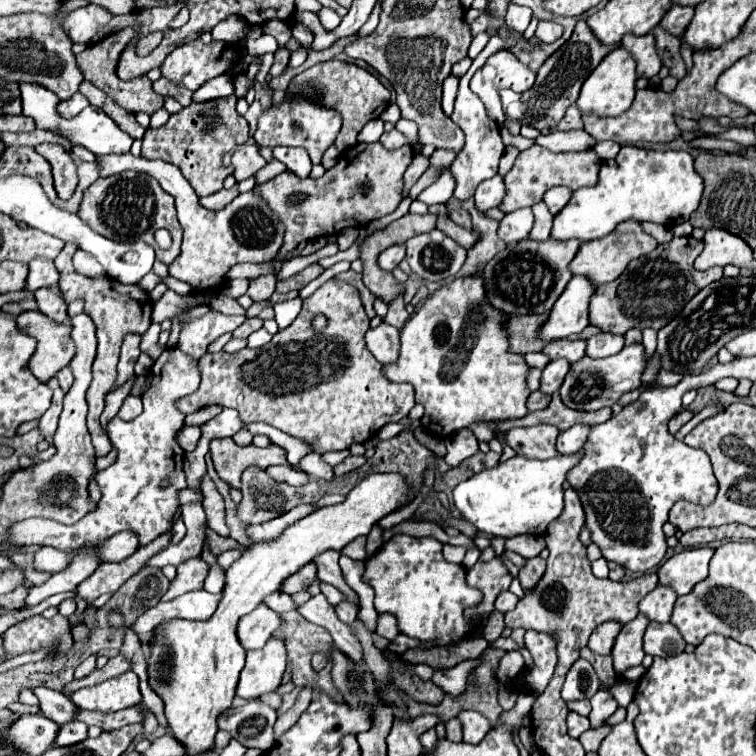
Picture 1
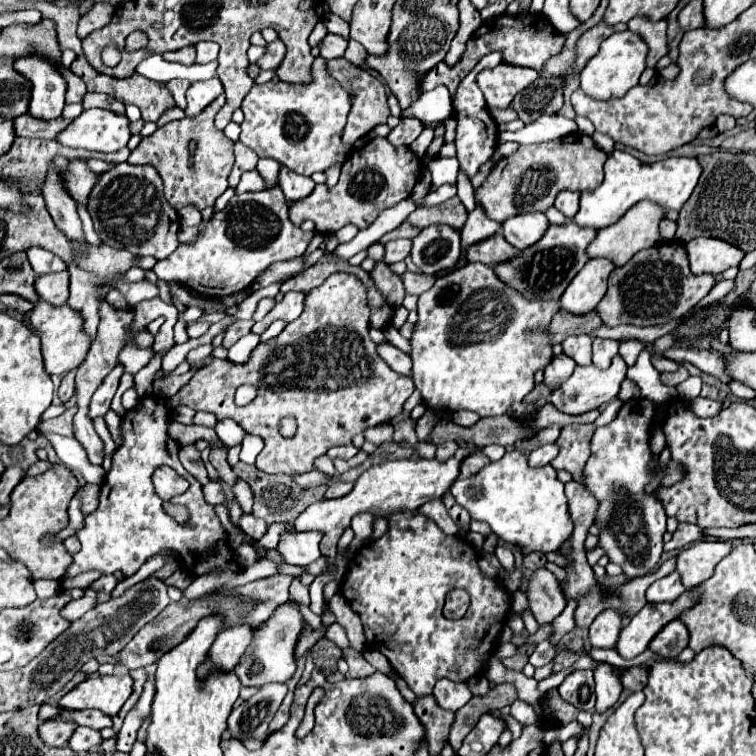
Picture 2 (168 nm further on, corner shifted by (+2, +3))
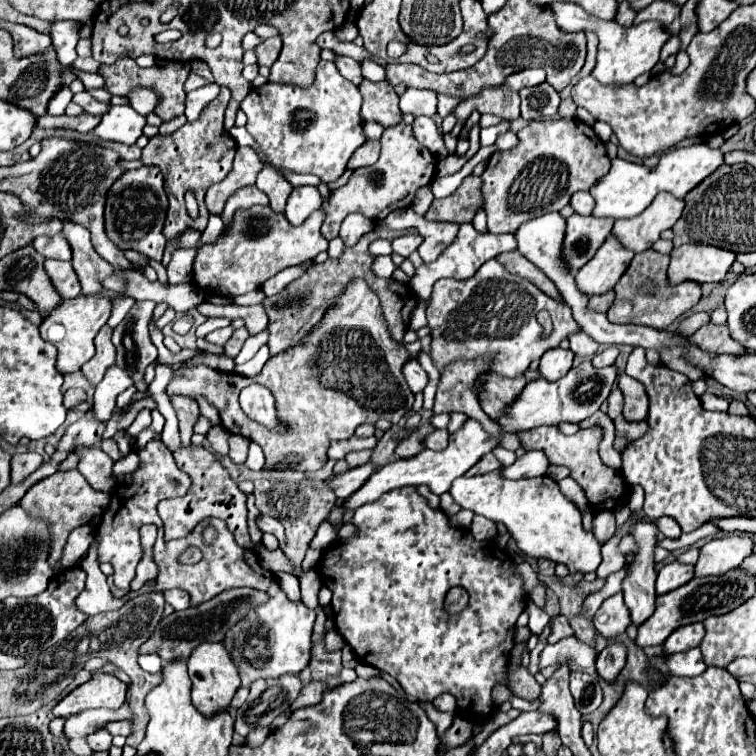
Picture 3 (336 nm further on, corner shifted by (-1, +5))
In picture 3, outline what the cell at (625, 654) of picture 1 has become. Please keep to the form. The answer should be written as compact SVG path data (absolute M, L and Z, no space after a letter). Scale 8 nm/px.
M731 569L725 575L711 575L711 577L699 577L699 579L691 579L689 583L685 583L683 587L667 593L667 595L659 595L657 597L657 607L655 613L637 629L637 637L635 637L635 645L639 649L651 647L651 645L663 645L665 639L681 625L689 625L689 623L697 623L707 619L709 615L723 615L733 611L735 607L739 607L743 601L747 601L751 595L755 593L755 583L753 579L739 571L739 569Z

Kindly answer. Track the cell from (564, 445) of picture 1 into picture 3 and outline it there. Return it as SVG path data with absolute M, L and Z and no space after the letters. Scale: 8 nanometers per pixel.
M527 451L511 467L507 467L503 477L507 477L507 479L537 477L537 475L545 475L547 469L549 469L549 461L545 459L545 455L541 451Z

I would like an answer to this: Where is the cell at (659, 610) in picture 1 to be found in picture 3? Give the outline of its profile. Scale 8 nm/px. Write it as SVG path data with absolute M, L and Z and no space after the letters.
M677 561L667 563L657 575L657 595L665 595L673 589L679 589L691 579L693 579L693 565L681 565Z

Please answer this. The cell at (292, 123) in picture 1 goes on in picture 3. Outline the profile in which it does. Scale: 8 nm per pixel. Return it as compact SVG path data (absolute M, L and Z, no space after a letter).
M319 61L315 83L307 89L283 83L265 83L263 87L253 89L241 103L241 109L247 115L247 131L263 151L263 155L275 167L295 171L295 173L313 173L323 179L323 183L335 181L343 175L349 157L357 147L365 143L363 123L359 117L361 109L361 93L355 85L351 85L343 75L339 75L333 61Z

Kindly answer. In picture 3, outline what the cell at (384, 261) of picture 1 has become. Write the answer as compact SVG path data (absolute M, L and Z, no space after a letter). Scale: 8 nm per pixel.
M401 235L397 239L393 239L393 253L401 255L401 257L409 257L413 251L417 251L417 247L421 245L423 237L421 235Z

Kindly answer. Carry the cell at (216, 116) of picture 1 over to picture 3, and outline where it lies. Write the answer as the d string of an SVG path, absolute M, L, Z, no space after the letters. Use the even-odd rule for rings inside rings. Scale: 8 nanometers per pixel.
M221 87L219 97L213 103L209 103L207 109L203 109L203 113L197 121L185 123L183 127L179 127L175 133L167 135L167 137L155 135L143 147L143 165L155 165L165 173L165 191L169 197L169 211L167 211L167 221L165 221L163 233L167 239L183 233L187 227L193 227L199 231L203 231L207 227L209 211L203 201L205 191L229 175L229 171L233 167L235 147L237 147L233 137L223 127L223 111L225 111L229 99L231 99L231 91L227 91L227 87ZM187 189L193 189L195 197L199 201L199 217L197 219L189 217L189 213L185 209L183 197L185 197Z

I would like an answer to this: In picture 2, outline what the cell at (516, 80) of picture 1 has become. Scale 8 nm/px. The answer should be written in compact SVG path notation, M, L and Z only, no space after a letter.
M500 63L496 69L486 69L478 75L478 85L488 107L508 107L516 93L526 89L538 73L526 67L512 67Z

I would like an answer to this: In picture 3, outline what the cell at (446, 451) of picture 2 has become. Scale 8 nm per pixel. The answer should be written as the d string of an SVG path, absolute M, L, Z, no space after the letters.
M437 429L431 435L427 435L425 447L433 451L443 451L443 447L447 447L447 441L449 441L449 433L445 429Z

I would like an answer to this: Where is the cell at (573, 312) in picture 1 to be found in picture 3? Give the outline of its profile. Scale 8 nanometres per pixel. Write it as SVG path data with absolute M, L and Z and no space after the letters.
M607 237L597 255L575 275L579 291L583 291L587 297L611 291L619 277L627 271L631 259L633 253L629 249L625 249L615 237Z

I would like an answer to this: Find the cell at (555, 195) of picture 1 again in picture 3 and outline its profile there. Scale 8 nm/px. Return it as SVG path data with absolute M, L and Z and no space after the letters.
M577 191L573 197L571 197L571 203L569 203L573 209L575 209L575 213L579 213L579 215L591 215L591 211L593 211L593 207L595 207L595 201L593 201L593 197L587 193L587 191Z

